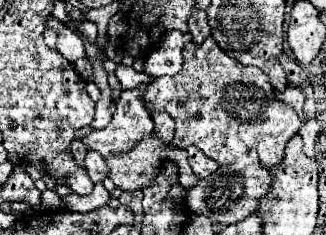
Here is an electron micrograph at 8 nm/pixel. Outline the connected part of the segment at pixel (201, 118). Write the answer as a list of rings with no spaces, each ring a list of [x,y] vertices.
[[[214,38],[184,46],[182,70],[168,78],[160,76],[148,86],[148,112],[166,112],[176,122],[172,144],[176,148],[196,146],[218,164],[232,164],[248,150],[256,150],[262,166],[278,166],[286,142],[298,132],[302,120],[296,110],[280,102],[268,76],[234,62]]]

